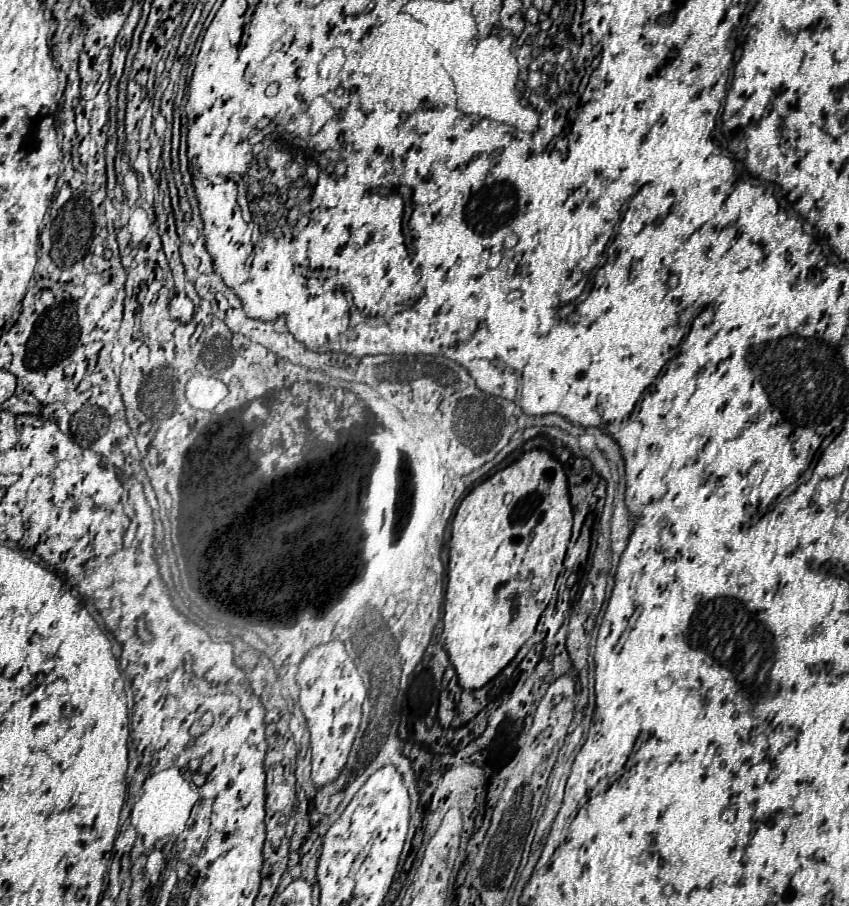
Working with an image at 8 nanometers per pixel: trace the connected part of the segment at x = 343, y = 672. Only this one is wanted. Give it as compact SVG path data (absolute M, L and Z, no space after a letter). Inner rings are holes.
M332 641L316 647L298 669L298 685L300 685L300 707L308 719L310 727L310 749L312 749L312 783L316 787L324 787L336 779L342 765L346 765L348 753L352 749L360 717L362 717L362 701L366 699L366 687L362 677L354 665L354 661L344 651L340 641Z

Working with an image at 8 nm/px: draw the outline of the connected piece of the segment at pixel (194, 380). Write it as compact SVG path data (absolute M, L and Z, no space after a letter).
M194 375L186 383L186 401L194 409L212 411L226 397L226 393L228 393L228 387L224 383L202 375Z

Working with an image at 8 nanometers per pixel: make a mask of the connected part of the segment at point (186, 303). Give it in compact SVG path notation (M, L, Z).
M178 293L170 301L170 315L180 323L190 323L194 317L194 303L184 293Z

